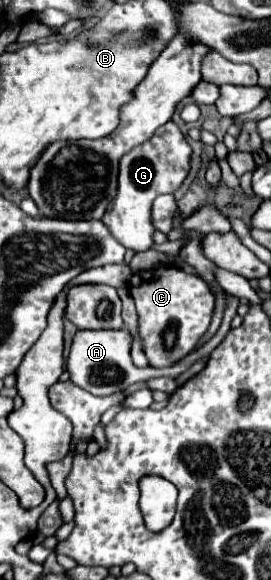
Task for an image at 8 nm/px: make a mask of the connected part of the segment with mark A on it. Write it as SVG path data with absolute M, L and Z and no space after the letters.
M230 295L222 323L216 334L199 350L190 353L178 363L161 369L153 367L138 368L132 363L132 357L130 357L132 335L130 335L126 329L122 329L122 331L78 331L78 333L74 335L74 343L72 343L72 349L70 349L70 355L68 355L68 363L66 363L68 373L70 373L70 379L72 379L78 387L90 391L92 395L112 395L112 393L124 391L124 389L126 389L128 385L132 385L132 383L146 381L154 377L165 376L175 379L194 362L202 357L209 356L222 342L231 329L230 324L233 317L237 314L238 307L239 298Z

